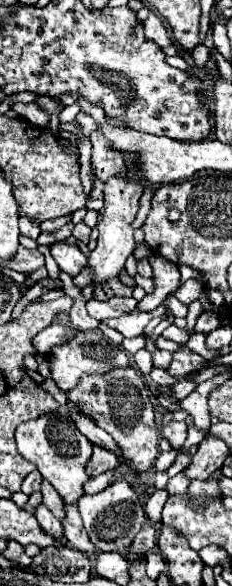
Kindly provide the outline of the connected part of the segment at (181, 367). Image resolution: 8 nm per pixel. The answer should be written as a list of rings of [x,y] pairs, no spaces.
[[[181,348],[181,350],[177,350],[177,357],[173,358],[170,367],[167,368],[167,374],[179,378],[179,376],[187,376],[189,372],[199,370],[199,368],[205,368],[203,358],[187,348]]]

